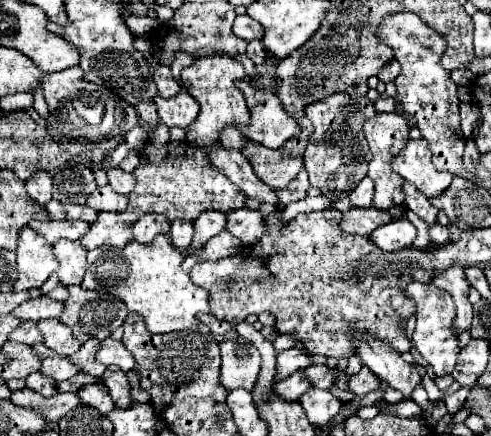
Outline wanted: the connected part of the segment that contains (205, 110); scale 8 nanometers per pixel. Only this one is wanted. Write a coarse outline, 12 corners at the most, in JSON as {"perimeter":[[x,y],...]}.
{"perimeter":[[234,57],[196,59],[180,75],[200,105],[186,143],[212,147],[220,131],[248,125]]}

